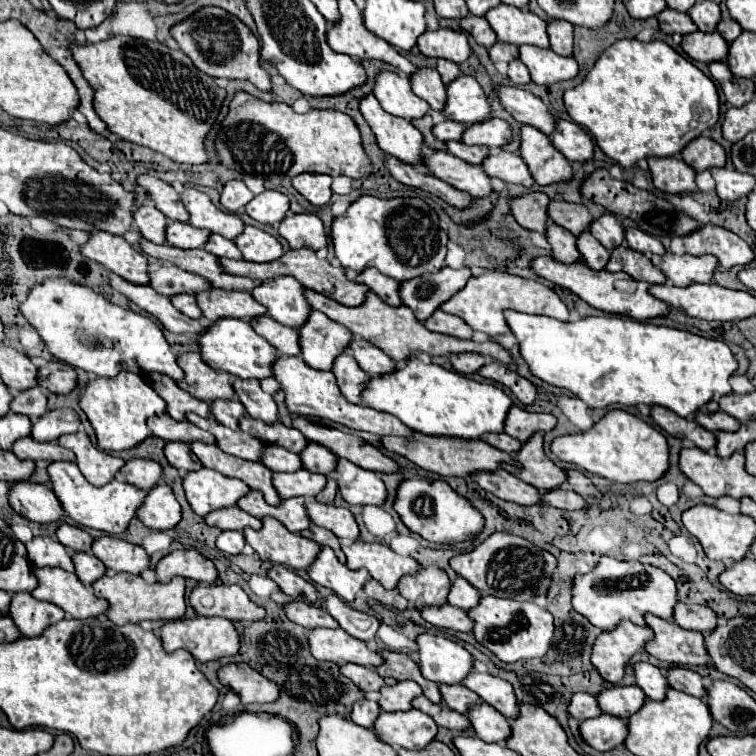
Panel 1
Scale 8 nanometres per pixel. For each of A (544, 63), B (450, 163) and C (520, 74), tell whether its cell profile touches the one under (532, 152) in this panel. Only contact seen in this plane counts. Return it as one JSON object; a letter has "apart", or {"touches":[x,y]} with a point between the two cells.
{"A":"apart","B":"apart","C":"apart"}

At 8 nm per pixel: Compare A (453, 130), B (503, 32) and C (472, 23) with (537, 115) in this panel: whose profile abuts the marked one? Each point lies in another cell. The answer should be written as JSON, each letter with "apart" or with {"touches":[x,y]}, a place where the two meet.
{"A":"apart","B":"apart","C":"apart"}

